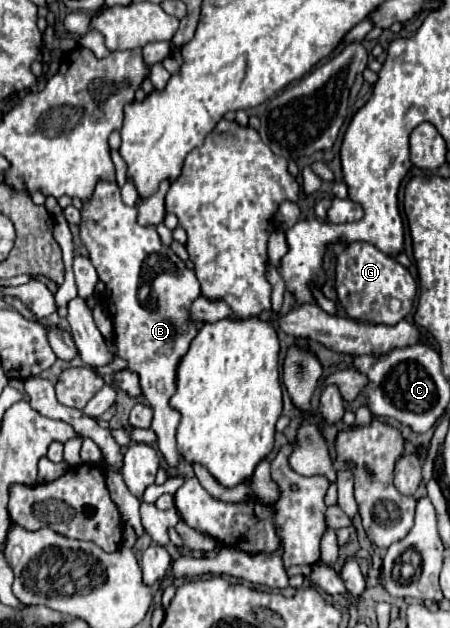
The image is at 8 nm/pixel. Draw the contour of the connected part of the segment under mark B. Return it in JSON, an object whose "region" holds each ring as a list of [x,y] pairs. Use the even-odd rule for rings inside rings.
{"region":[[[98,181],[94,187],[90,199],[82,203],[82,221],[80,221],[80,239],[84,247],[88,249],[88,257],[92,265],[98,271],[100,281],[106,285],[106,295],[104,295],[104,307],[112,317],[114,323],[114,343],[116,343],[116,355],[122,357],[128,363],[130,371],[136,371],[140,375],[140,387],[144,397],[148,399],[152,411],[154,411],[154,421],[152,421],[152,431],[156,433],[156,449],[162,455],[164,463],[168,469],[178,467],[178,451],[176,451],[176,429],[180,421],[180,413],[174,411],[168,401],[176,393],[176,369],[178,361],[188,353],[190,341],[198,335],[198,323],[190,321],[190,305],[194,299],[202,295],[200,283],[194,271],[190,271],[180,257],[174,255],[170,247],[166,247],[158,233],[156,227],[142,227],[138,225],[136,217],[138,211],[136,207],[128,207],[120,199],[120,187],[116,181]],[[148,285],[150,297],[154,299],[154,307],[144,307],[138,299],[140,289]]]}

